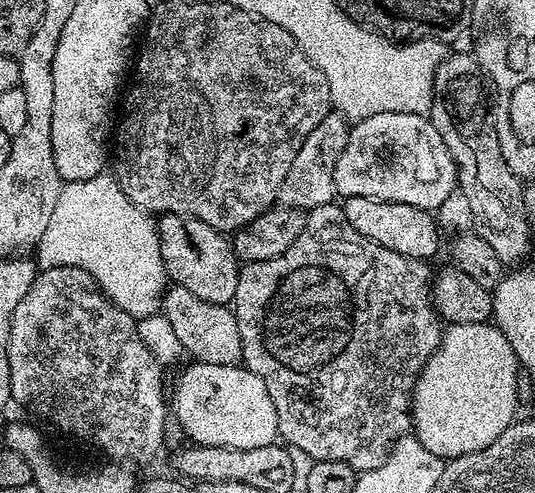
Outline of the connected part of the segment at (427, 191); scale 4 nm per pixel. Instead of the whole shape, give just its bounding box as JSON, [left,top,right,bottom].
[335,112,455,212]

